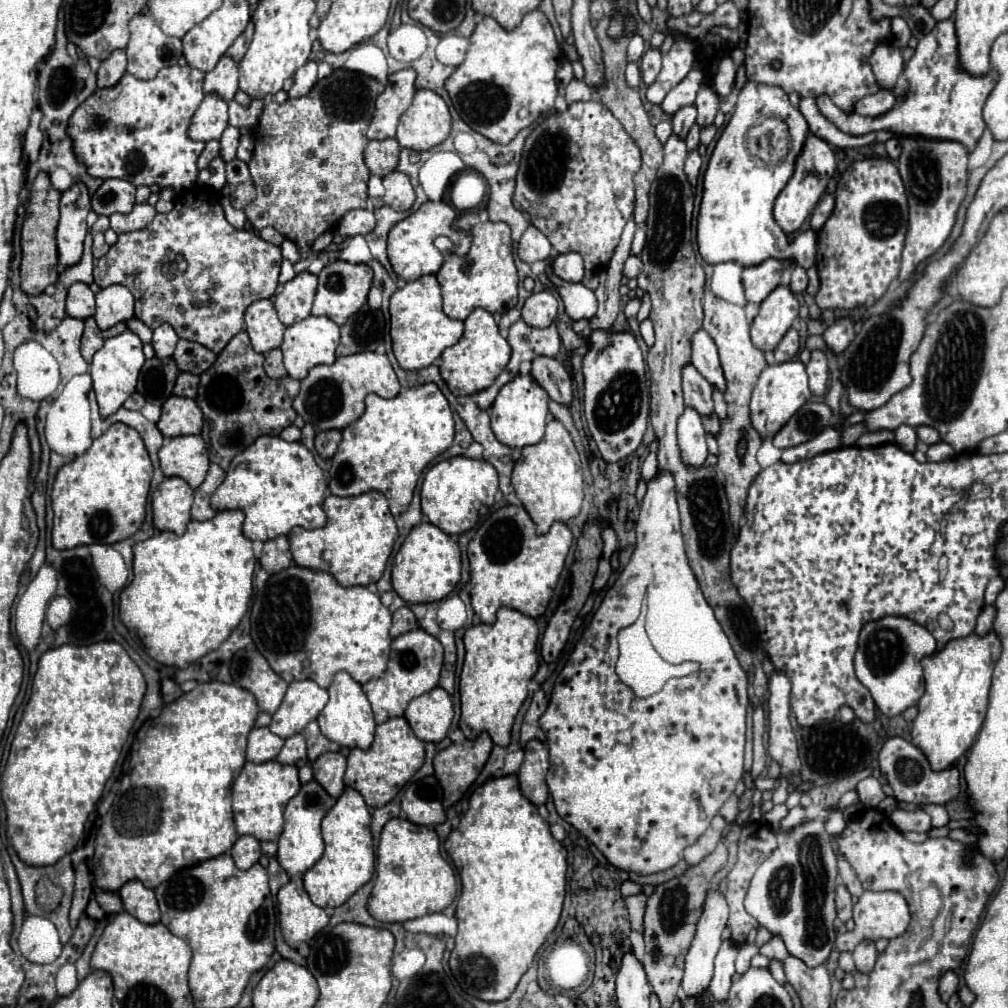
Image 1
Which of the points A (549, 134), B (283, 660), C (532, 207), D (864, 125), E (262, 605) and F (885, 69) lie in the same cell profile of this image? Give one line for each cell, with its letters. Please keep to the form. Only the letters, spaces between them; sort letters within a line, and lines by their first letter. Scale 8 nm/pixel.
A C
B E
D
F

